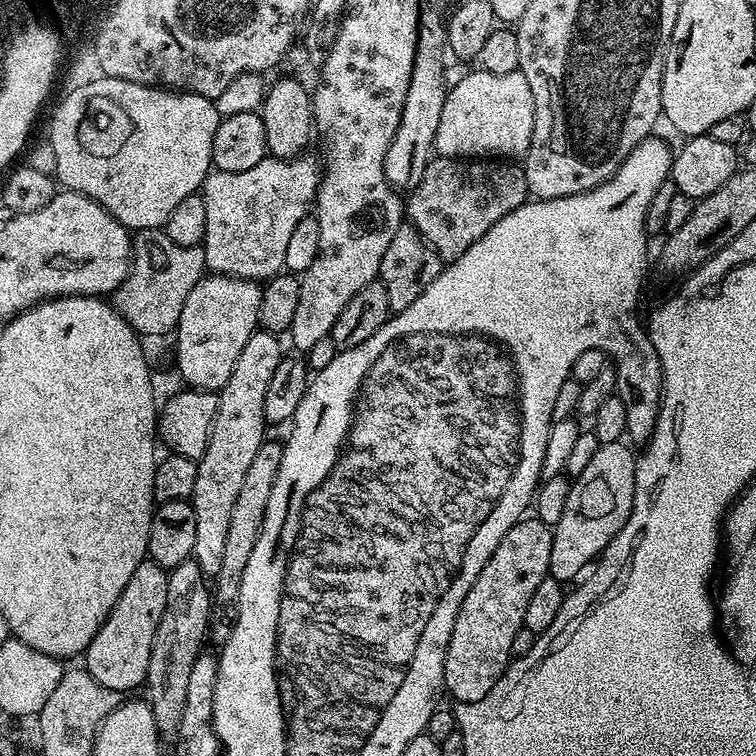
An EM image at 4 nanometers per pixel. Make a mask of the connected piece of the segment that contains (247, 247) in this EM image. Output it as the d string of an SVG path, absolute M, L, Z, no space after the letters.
M265 158L262 162L258 162L258 166L250 166L250 170L209 171L202 185L202 195L206 202L206 234L202 247L207 267L213 273L264 282L284 268L290 234L294 226L298 226L298 222L302 222L302 218L309 215L316 198L316 191L320 188L321 165L304 159Z

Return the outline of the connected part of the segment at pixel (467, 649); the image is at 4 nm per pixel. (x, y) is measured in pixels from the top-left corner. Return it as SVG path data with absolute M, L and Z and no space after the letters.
M537 518L517 519L514 527L509 528L496 540L496 549L493 556L486 562L485 568L477 571L476 580L468 588L468 593L463 596L460 608L454 614L450 642L444 649L444 682L443 687L453 696L453 701L461 704L478 702L478 698L486 698L490 690L502 678L513 659L512 647L514 634L524 627L526 606L534 595L534 590L541 585L542 580L550 576L550 554L552 553L553 529Z

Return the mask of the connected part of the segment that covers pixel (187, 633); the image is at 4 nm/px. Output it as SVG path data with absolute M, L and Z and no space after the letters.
M189 558L168 572L166 610L163 611L158 630L155 632L154 646L151 647L150 666L147 667L145 685L148 688L147 701L154 714L156 729L162 734L175 733L182 718L182 709L186 702L186 687L190 679L191 667L202 654L202 640L208 632L212 613L212 592L206 586L206 576L195 559Z

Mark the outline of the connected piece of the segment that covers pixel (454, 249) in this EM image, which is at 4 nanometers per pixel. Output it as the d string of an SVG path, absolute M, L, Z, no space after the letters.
M436 156L428 161L416 188L406 200L406 216L418 229L441 261L457 260L482 234L506 214L522 207L529 199L524 169L516 162L497 162L492 158L453 158Z

